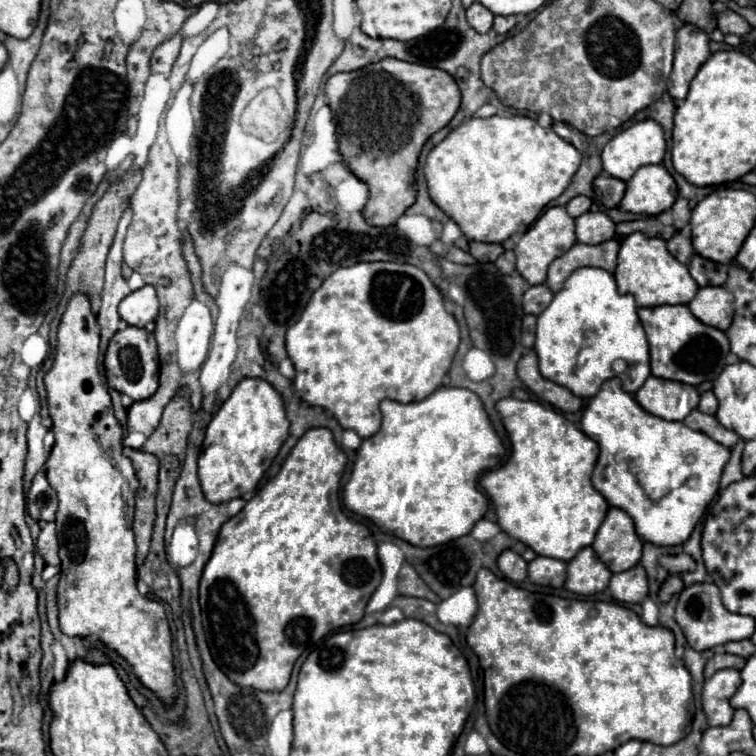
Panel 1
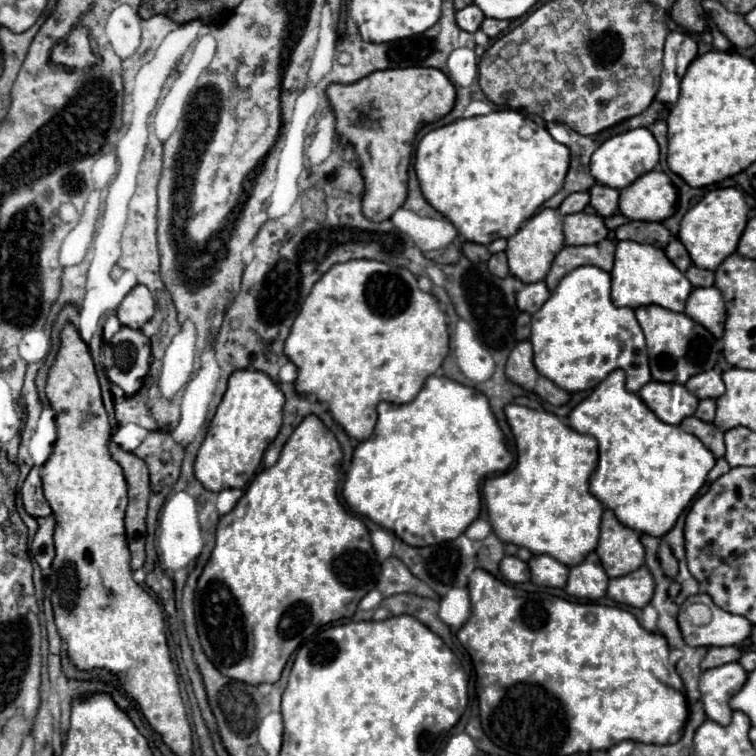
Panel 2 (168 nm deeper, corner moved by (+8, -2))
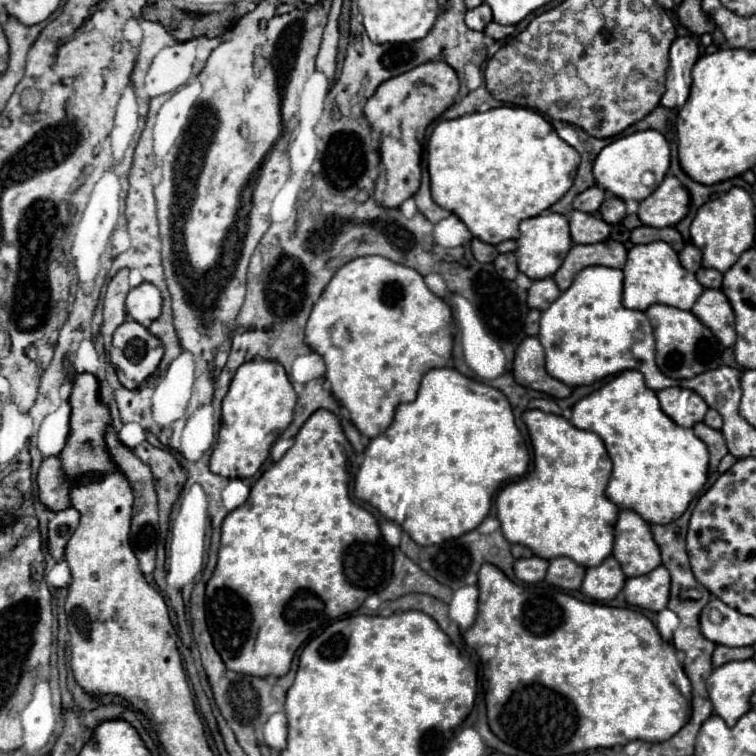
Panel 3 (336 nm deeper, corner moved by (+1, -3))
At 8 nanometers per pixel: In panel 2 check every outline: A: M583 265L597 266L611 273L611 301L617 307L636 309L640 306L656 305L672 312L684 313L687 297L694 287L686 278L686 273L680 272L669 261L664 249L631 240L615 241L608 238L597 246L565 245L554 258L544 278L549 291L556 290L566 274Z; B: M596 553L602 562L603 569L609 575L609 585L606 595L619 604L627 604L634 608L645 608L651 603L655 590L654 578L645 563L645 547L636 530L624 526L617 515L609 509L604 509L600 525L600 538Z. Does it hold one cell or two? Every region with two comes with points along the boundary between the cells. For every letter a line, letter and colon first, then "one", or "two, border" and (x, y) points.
A: two, border (615, 241), (613, 266), (610, 272)
B: two, border (643, 565), (641, 564), (633, 571), (624, 575), (610, 579)

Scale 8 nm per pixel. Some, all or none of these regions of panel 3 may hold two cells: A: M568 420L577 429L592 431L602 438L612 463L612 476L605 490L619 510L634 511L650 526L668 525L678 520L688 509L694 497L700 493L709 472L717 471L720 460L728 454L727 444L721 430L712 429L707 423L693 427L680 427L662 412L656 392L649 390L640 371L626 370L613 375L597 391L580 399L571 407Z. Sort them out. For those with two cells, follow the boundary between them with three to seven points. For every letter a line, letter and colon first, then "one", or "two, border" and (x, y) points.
A: two, border (690, 428), (707, 447), (709, 471)

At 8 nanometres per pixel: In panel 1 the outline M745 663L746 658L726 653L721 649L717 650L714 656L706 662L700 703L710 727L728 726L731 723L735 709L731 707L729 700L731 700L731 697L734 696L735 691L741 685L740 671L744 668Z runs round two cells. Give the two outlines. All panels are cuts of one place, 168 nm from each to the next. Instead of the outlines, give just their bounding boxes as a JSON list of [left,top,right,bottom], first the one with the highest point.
[[704,650,746,679],[700,668,740,727]]

